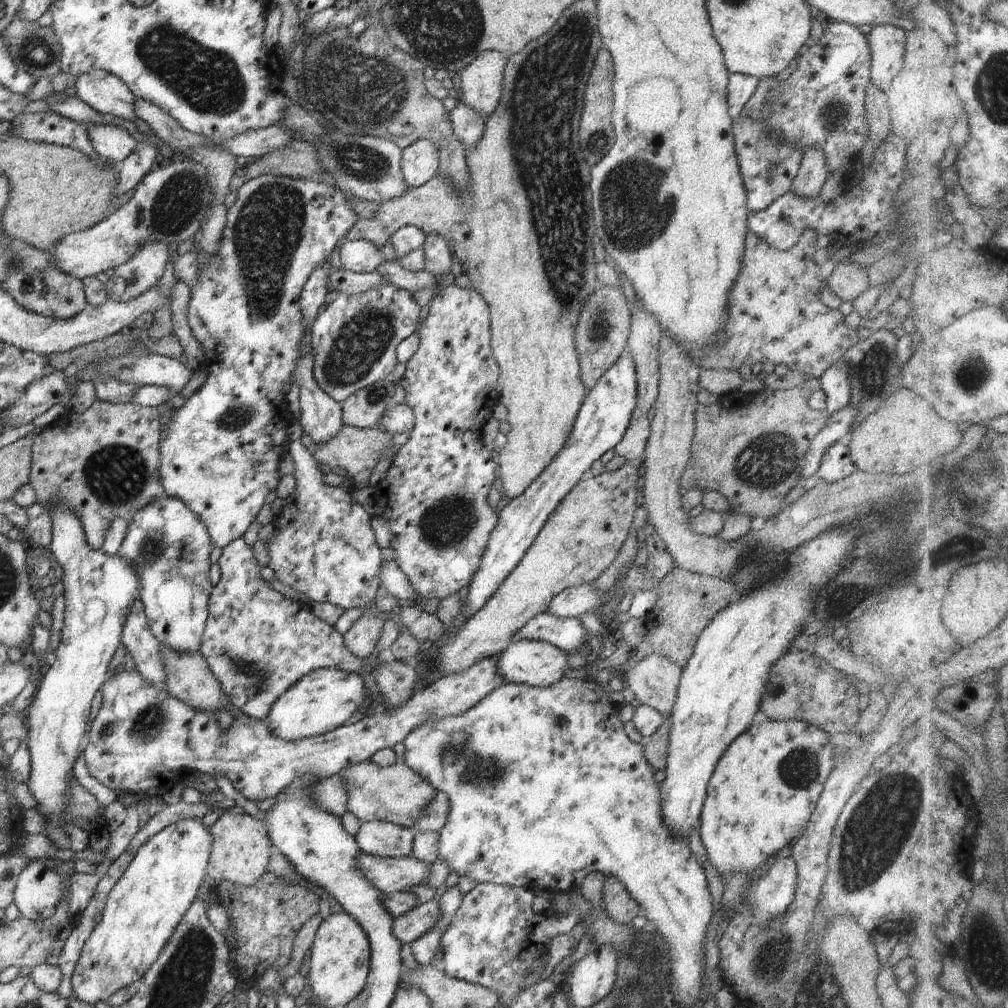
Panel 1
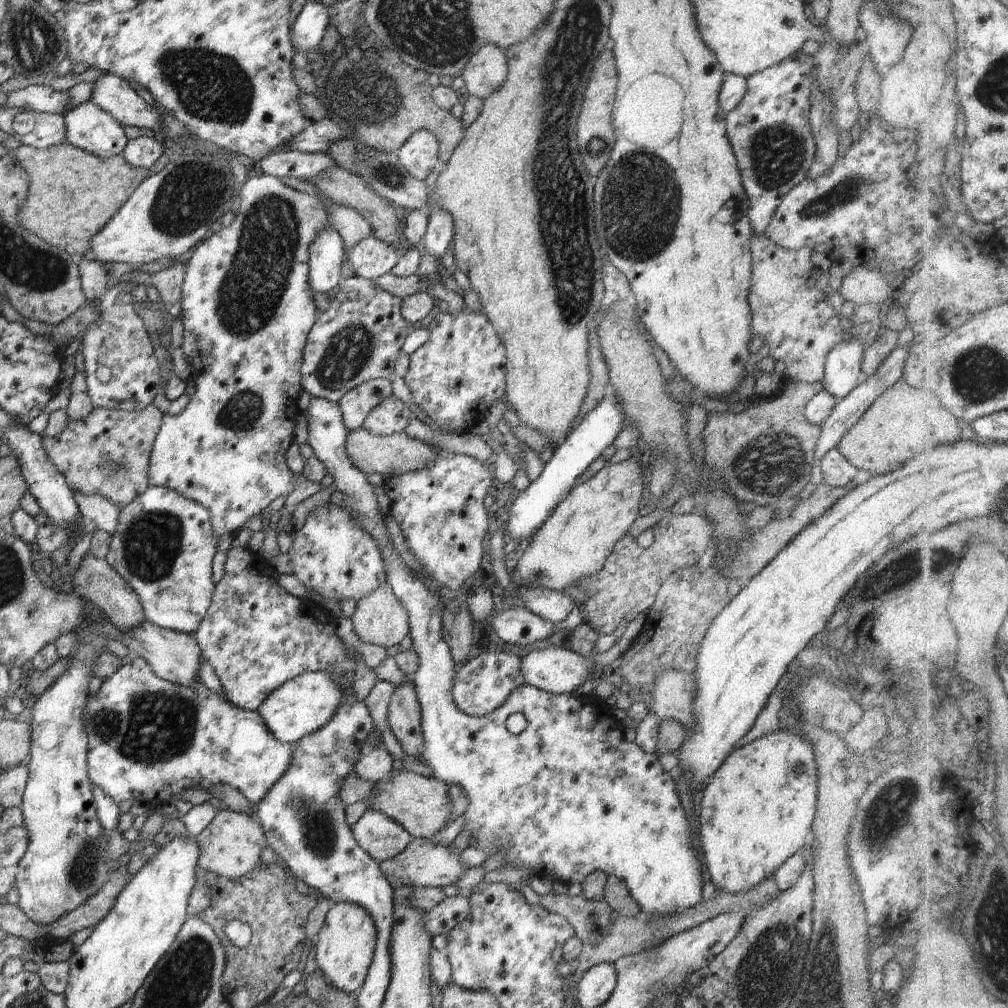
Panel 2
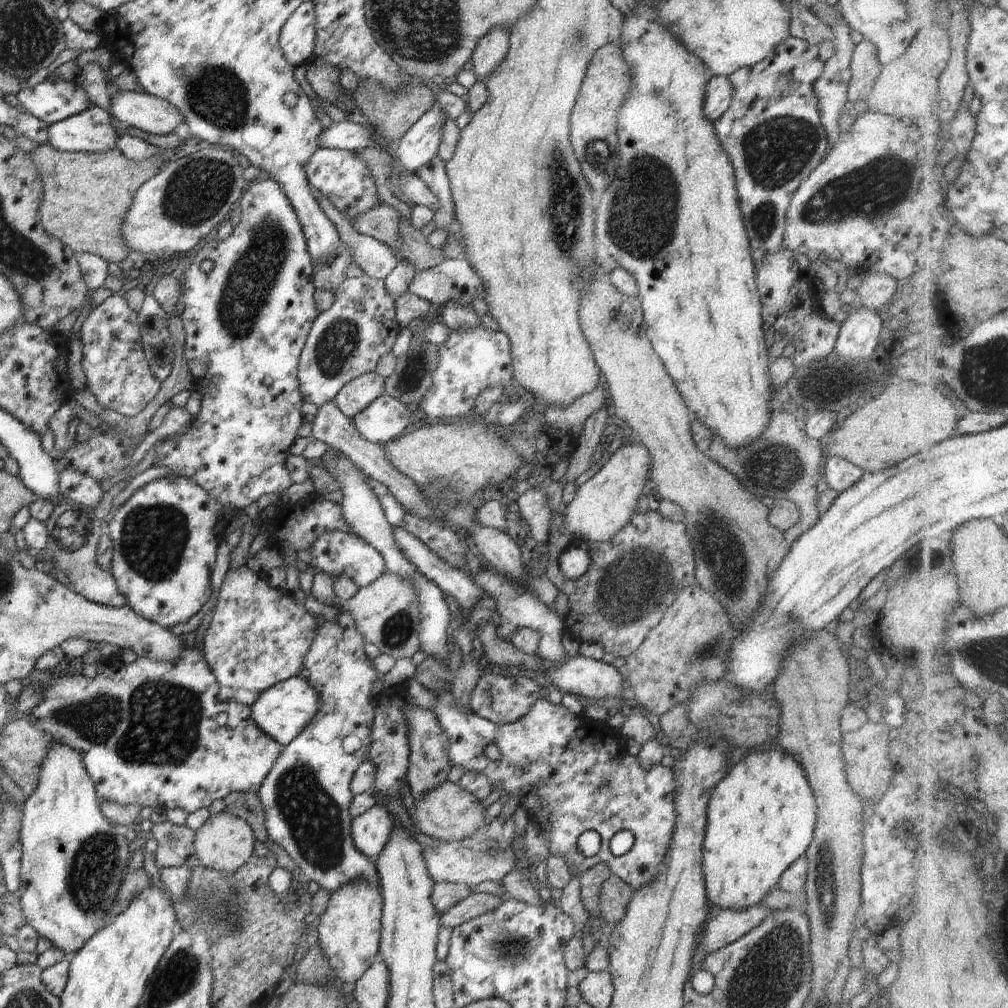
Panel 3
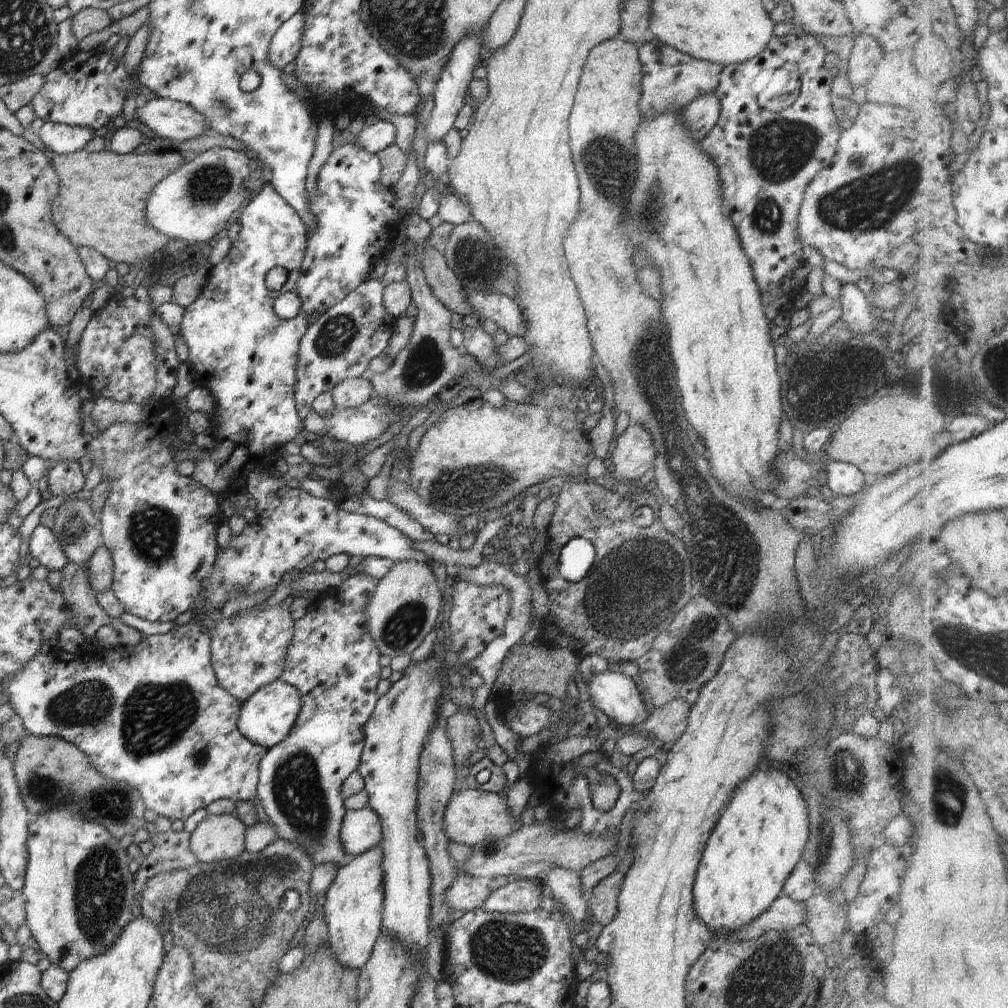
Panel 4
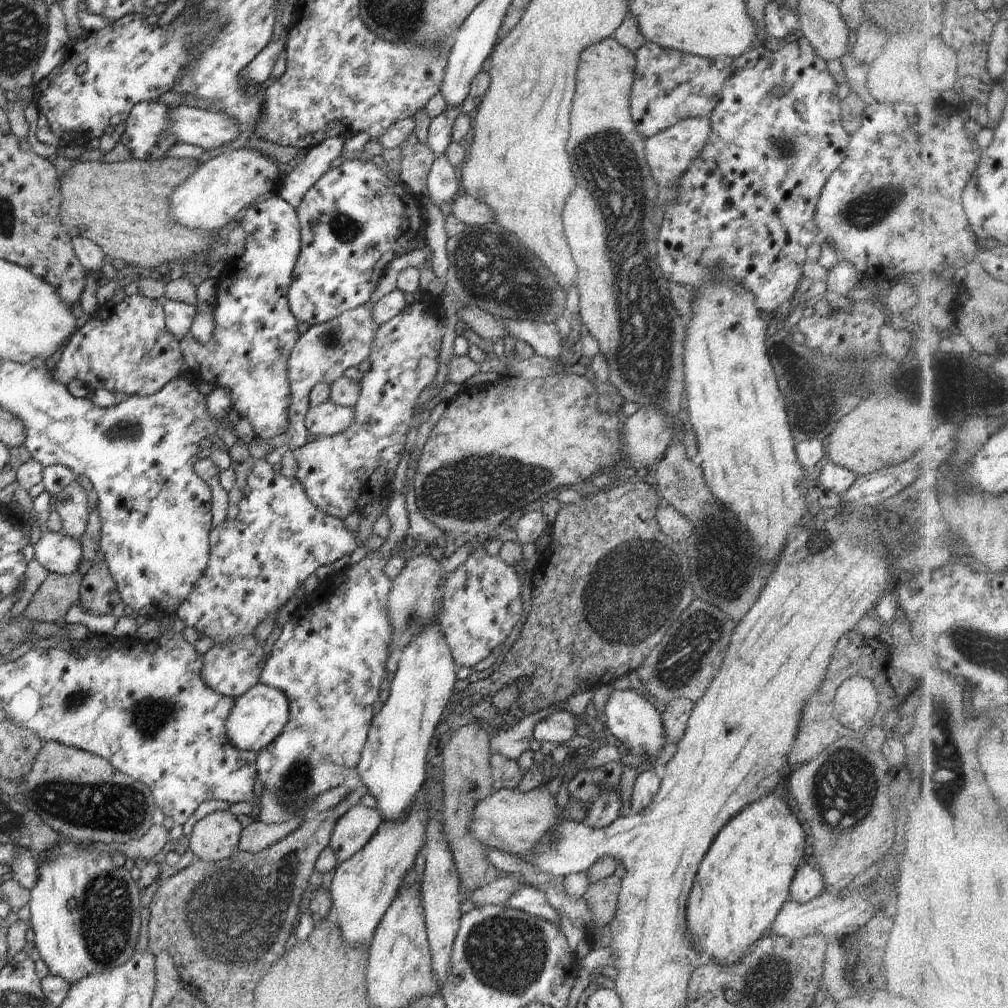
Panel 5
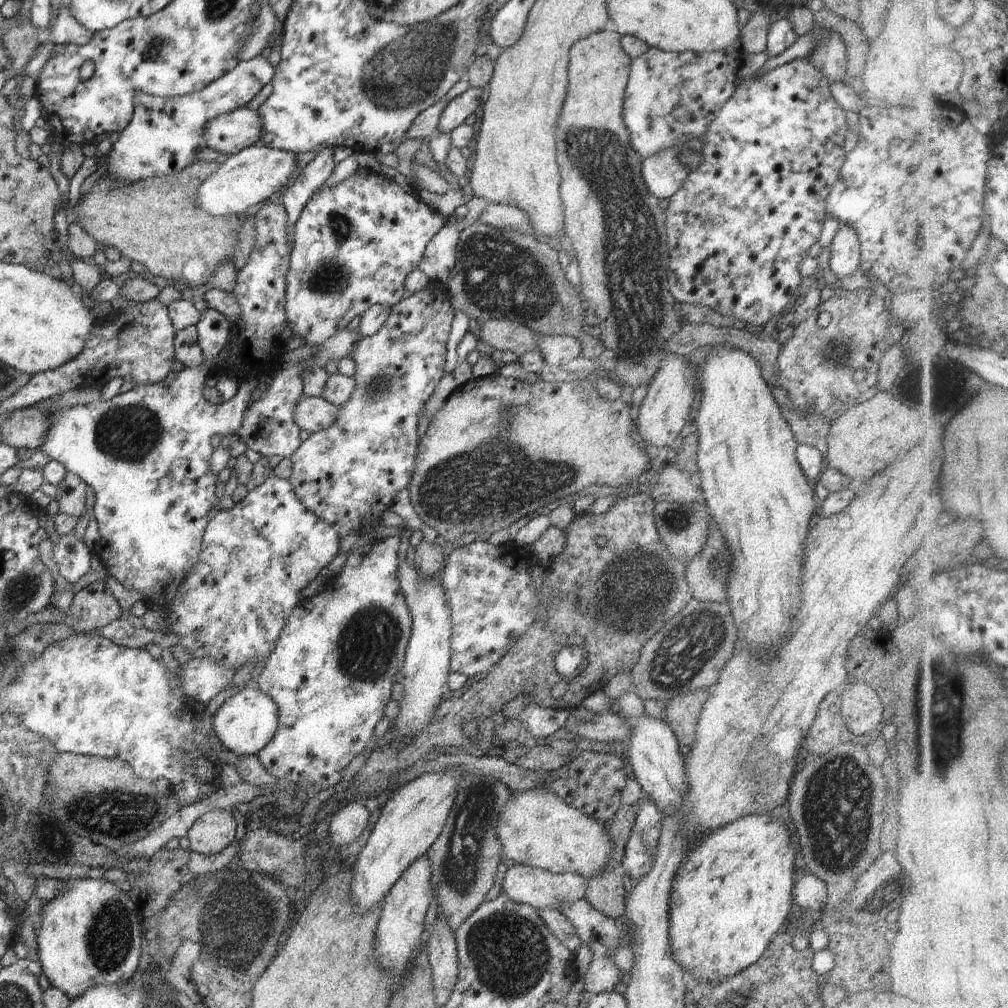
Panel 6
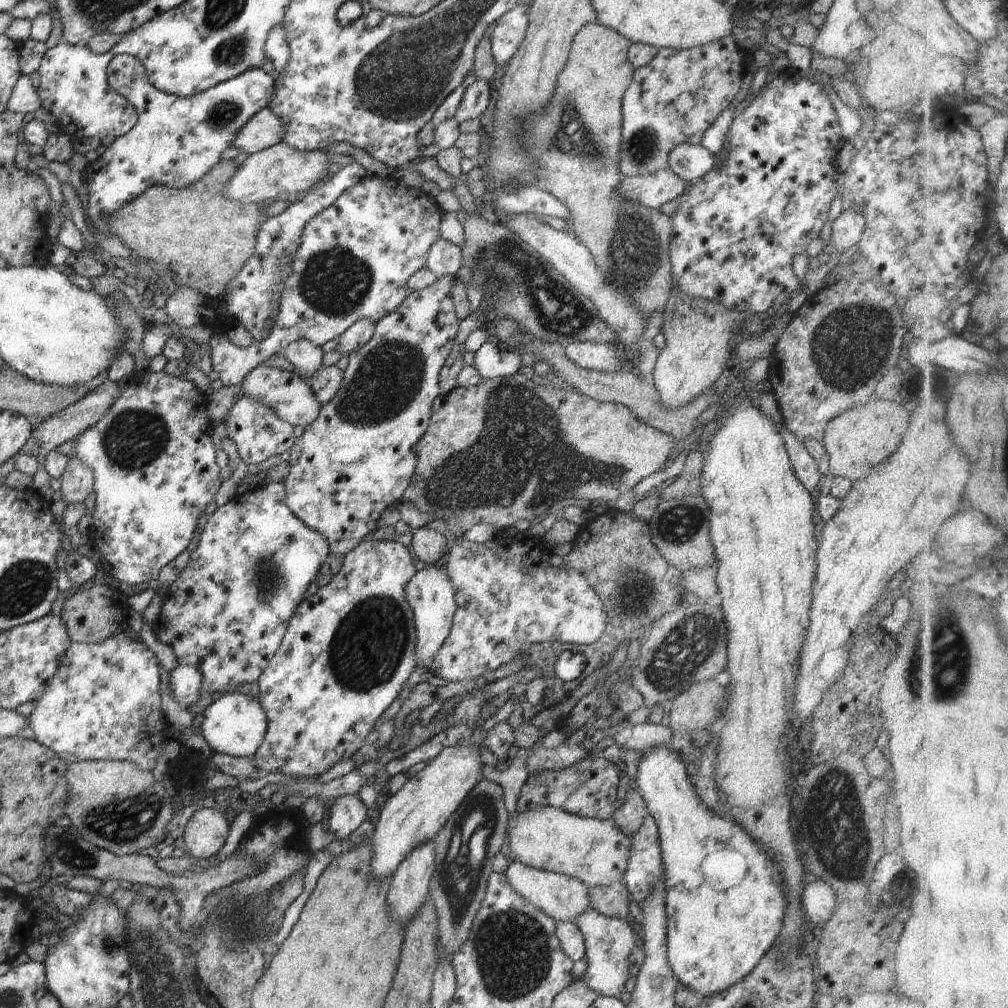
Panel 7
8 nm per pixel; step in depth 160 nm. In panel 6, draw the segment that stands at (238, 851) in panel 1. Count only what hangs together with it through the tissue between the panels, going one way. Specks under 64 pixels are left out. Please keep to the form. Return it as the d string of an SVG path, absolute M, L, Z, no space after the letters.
M212 809L203 814L187 832L193 855L211 858L236 838L236 823L229 809Z

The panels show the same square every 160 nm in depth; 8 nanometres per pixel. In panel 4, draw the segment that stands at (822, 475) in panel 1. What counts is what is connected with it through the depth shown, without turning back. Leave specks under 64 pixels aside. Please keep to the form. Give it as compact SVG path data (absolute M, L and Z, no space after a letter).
M826 459L823 468L827 473L827 484L834 494L858 496L863 492L868 477L857 466Z

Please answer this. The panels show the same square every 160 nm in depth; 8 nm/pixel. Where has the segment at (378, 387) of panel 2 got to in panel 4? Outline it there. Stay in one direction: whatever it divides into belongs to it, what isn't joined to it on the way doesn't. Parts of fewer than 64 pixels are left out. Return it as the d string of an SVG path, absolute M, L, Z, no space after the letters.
M362 377L339 382L332 390L335 408L347 409L362 406L373 396L372 384Z

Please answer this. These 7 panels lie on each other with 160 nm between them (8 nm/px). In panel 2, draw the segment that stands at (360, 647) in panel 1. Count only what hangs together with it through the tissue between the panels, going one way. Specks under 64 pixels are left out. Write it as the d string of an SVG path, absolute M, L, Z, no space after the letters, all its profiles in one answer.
M387 586L360 599L351 620L362 642L384 646L391 652L410 632L406 609Z

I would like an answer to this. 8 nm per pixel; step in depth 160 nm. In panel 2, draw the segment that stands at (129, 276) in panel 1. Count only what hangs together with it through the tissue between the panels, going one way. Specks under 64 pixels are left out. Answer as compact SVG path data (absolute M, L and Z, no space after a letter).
M122 282L116 284L113 289L107 289L106 294L101 298L101 304L99 306L99 319L96 319L88 328L84 331L83 339L80 349L83 352L85 369L83 371L86 382L87 389L92 401L92 404L97 408L103 408L108 410L117 411L143 411L146 407L149 407L154 402L154 396L158 394L158 386L160 386L161 381L161 368L158 359L155 357L153 344L151 343L151 338L142 318L138 316L136 312L136 298L131 292L132 286L135 285L131 282Z

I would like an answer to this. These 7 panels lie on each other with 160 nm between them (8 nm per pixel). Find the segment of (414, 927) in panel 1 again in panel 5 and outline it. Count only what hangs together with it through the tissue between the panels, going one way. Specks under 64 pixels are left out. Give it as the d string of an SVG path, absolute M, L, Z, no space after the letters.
M527 884L521 885L518 888L518 892L514 896L510 896L510 899L506 900L502 906L526 912L531 916L548 920L548 922L552 922L552 924L560 927L558 914L548 904L544 892L541 892L534 886Z

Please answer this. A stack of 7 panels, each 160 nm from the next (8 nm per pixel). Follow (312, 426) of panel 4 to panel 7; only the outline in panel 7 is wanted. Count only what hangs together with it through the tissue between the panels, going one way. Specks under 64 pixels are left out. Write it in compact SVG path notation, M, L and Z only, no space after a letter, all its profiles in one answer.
M265 364L255 366L245 377L241 384L244 397L266 405L276 413L278 418L288 422L293 427L308 426L318 418L321 404L316 400L312 389L298 372L286 367L277 369Z

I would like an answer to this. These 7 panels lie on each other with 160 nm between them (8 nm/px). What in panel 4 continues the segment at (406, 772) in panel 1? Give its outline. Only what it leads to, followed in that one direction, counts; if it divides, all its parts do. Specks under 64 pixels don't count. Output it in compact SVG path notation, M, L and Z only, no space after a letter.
M464 786L462 789L455 790L448 801L443 825L451 841L473 847L482 841L507 837L523 824L509 811L507 800L502 794L469 789Z

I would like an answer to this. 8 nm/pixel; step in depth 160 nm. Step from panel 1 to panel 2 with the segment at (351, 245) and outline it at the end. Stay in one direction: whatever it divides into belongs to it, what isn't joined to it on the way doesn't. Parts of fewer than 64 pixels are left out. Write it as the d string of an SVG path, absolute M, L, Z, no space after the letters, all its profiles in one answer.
M373 234L355 244L347 254L348 260L359 277L374 281L388 274L396 266L400 253Z

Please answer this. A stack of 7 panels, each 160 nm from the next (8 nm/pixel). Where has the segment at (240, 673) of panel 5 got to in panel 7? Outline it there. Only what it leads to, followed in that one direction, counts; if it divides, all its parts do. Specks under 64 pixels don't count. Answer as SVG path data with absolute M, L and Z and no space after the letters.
M179 664L170 672L170 678L168 692L174 700L186 707L198 702L203 676L196 667Z

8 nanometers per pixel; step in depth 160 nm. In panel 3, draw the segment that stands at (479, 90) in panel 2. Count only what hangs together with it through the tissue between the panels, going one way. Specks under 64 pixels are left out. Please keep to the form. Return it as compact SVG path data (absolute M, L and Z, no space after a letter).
M494 27L477 42L473 50L470 68L474 69L477 80L483 80L504 60L509 49L509 29Z

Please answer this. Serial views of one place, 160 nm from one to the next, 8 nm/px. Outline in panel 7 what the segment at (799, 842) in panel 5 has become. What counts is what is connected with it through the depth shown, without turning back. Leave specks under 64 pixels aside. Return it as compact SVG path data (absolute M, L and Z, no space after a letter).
M661 747L660 749L648 751L643 755L638 765L635 786L638 787L641 792L641 795L647 804L649 814L655 818L659 834L663 870L665 872L663 878L666 891L665 913L667 918L667 957L670 966L681 986L688 987L705 997L718 994L719 992L725 991L733 984L736 984L739 980L742 980L747 974L750 974L752 970L756 968L760 959L770 948L772 948L773 942L779 935L783 925L785 906L787 905L787 898L783 892L784 888L779 878L779 865L774 860L770 860L768 854L762 852L762 850L756 846L755 839L753 839L739 824L736 824L736 821L714 813L711 808L704 804L704 801L701 800L695 789L696 786L693 784L692 778L686 775L685 764L672 748Z

